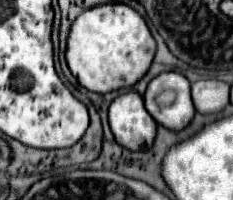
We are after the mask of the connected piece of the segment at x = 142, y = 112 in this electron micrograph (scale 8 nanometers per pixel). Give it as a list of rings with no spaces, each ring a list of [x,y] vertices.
[[[126,92],[114,98],[108,118],[112,134],[120,146],[140,150],[154,142],[156,120],[146,112],[144,100],[138,92]]]

